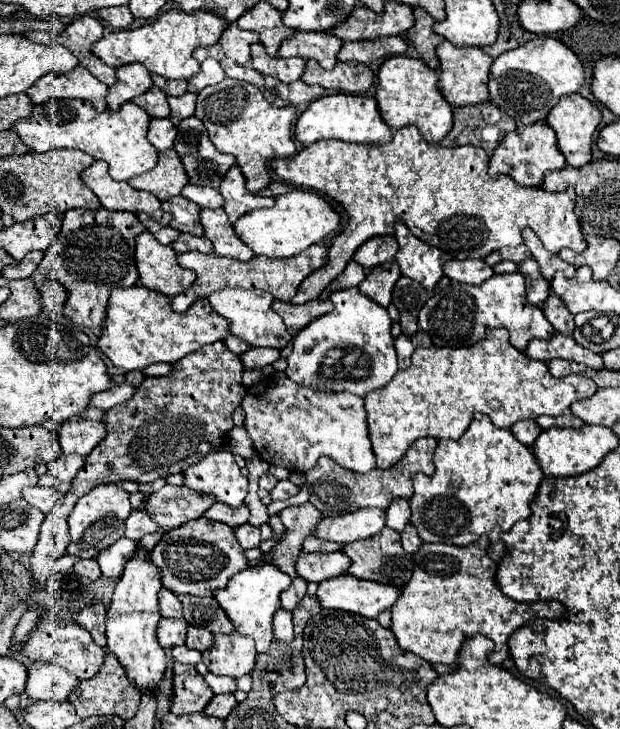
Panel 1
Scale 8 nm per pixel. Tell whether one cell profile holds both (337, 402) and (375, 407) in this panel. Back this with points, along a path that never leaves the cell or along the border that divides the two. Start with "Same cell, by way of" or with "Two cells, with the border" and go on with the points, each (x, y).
Two cells, with the border (364, 398), (364, 409), (366, 410), (367, 415), (366, 421), (371, 446), (374, 450), (376, 468)

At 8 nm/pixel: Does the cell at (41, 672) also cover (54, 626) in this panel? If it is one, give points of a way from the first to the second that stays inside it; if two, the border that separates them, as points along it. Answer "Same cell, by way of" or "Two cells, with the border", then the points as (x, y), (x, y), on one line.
Two cells, with the border (33, 662), (41, 661), (53, 663), (54, 665), (59, 665), (61, 668), (67, 669), (70, 673), (73, 673), (79, 680)

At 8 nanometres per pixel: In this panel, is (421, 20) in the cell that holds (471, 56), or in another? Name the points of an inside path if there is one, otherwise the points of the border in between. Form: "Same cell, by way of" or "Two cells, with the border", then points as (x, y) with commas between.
Two cells, with the border (438, 72), (440, 68), (440, 62), (438, 56), (436, 55), (436, 47), (438, 47), (438, 45), (440, 45), (440, 43), (443, 43), (445, 40)

